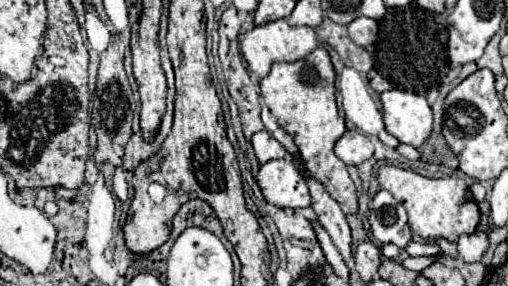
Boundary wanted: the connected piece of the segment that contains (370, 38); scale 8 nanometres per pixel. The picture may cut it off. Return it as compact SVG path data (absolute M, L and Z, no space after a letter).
M358 17L348 25L348 35L356 45L363 48L371 47L377 40L378 21L368 17Z

